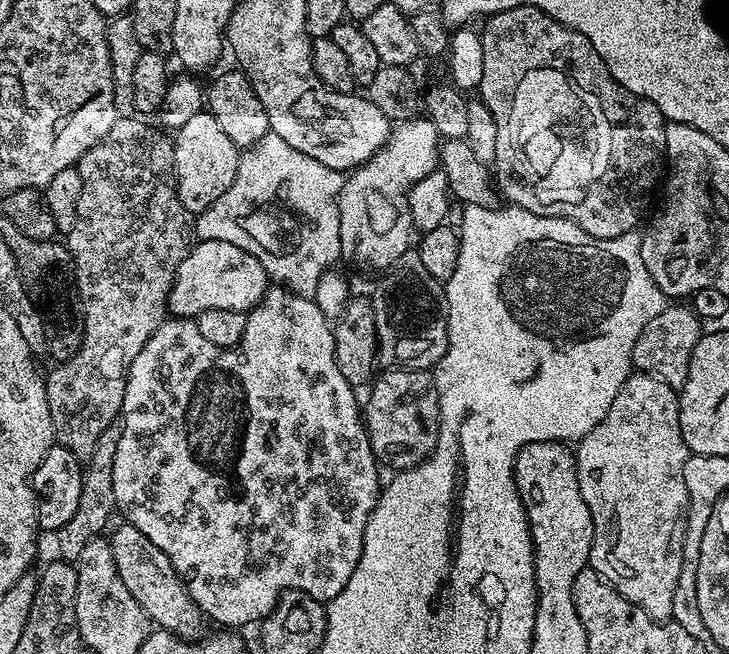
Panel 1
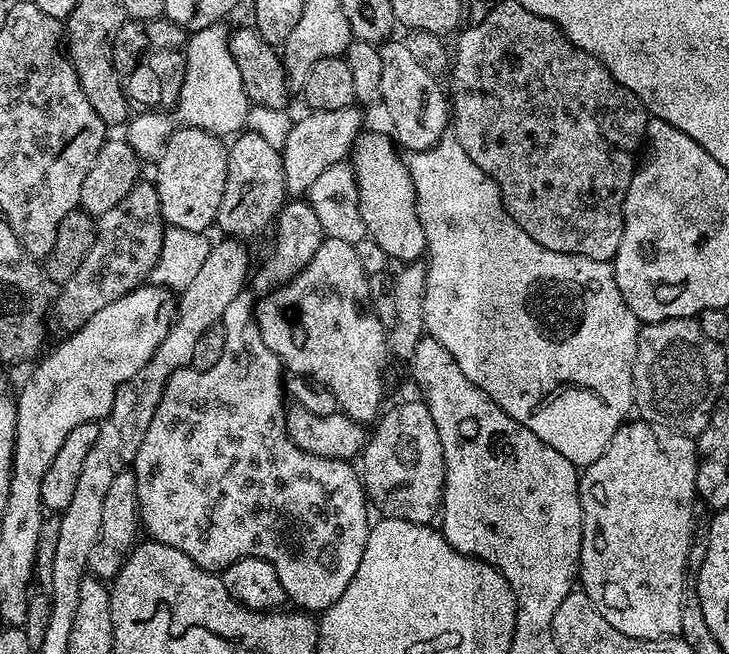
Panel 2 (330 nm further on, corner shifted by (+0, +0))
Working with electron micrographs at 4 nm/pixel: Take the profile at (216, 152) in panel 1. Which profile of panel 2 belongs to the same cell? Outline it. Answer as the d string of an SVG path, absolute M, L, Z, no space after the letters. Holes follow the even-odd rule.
M177 127L166 142L164 153L155 161L154 183L158 190L158 202L165 225L191 232L207 233L216 223L218 206L222 206L222 190L226 190L226 170L228 169L228 148L225 141L201 128Z

